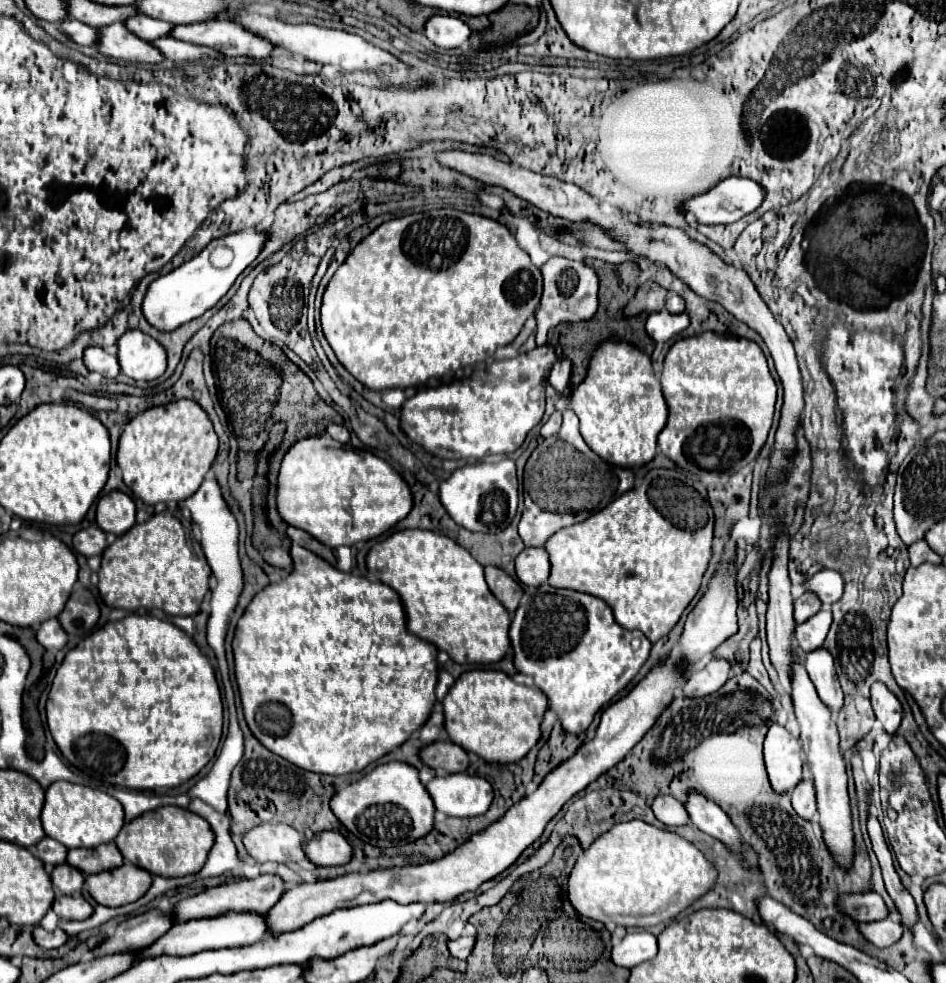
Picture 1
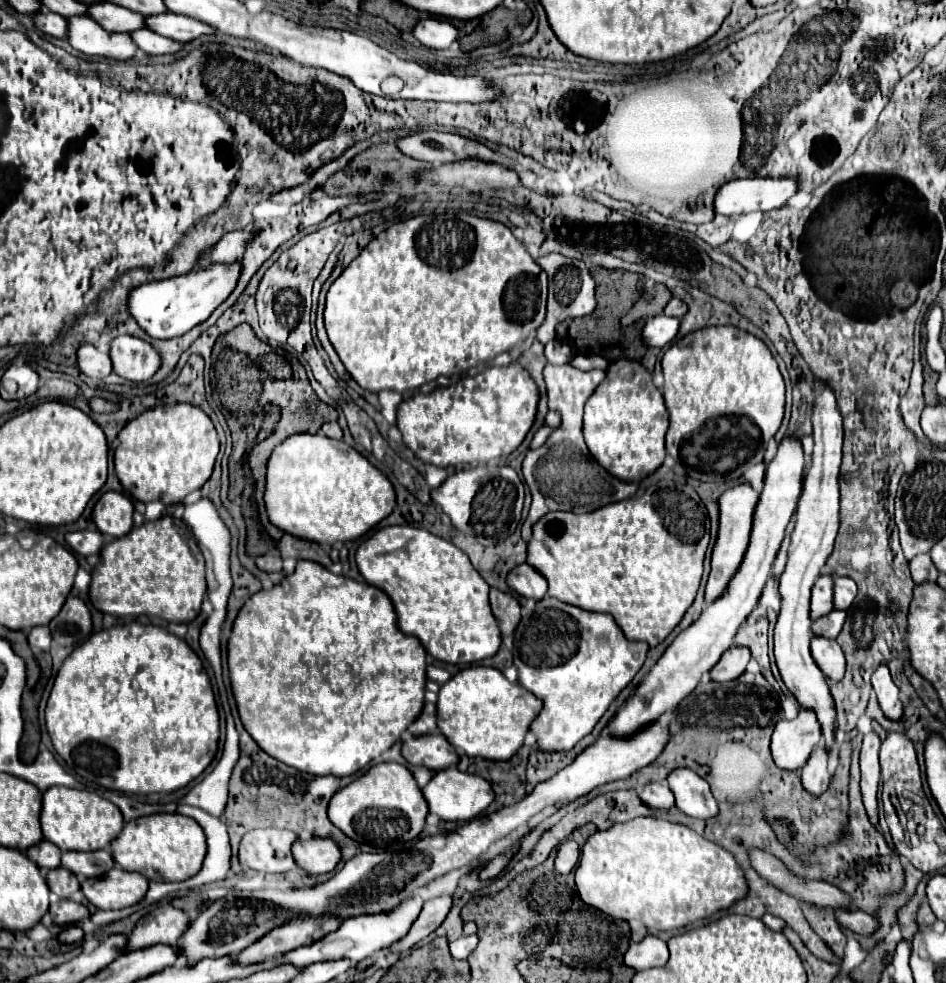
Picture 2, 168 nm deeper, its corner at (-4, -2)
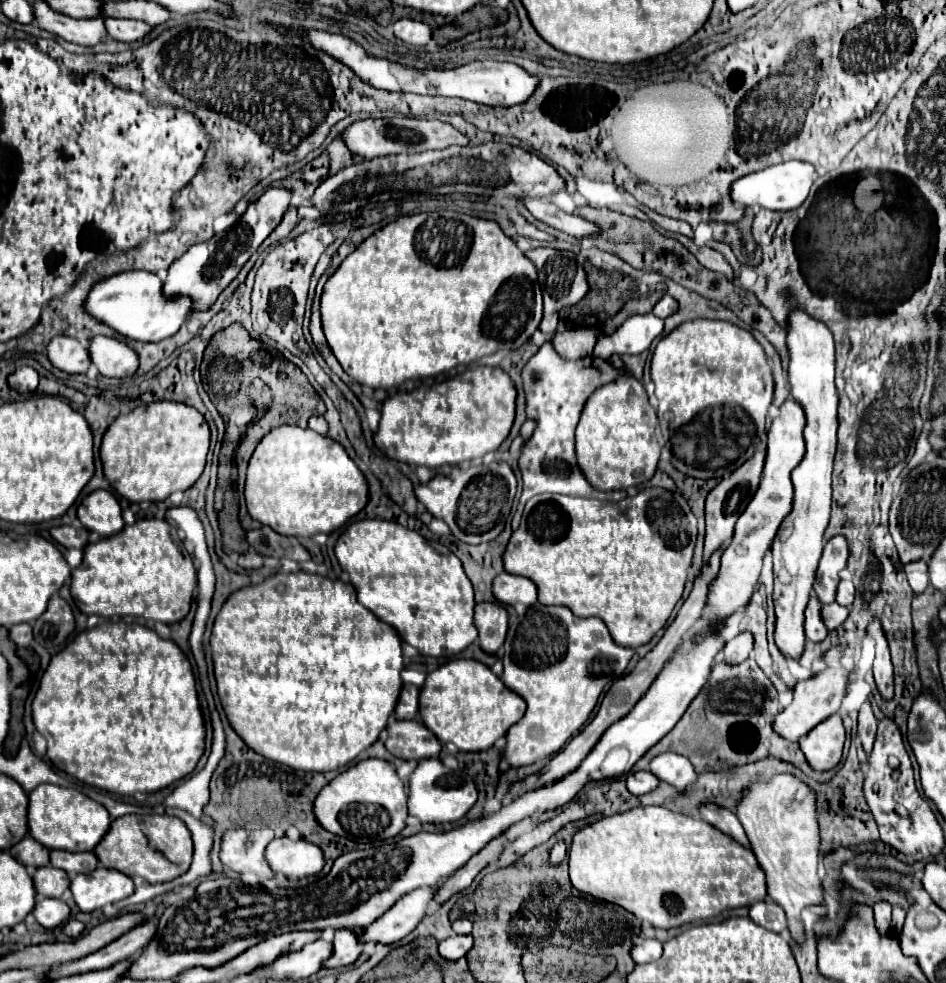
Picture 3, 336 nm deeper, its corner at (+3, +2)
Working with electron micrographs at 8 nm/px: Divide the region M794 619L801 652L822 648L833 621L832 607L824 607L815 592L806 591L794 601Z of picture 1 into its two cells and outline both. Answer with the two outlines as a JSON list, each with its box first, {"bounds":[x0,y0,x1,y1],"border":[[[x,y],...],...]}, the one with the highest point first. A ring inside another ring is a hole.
[{"bounds":[794,591,824,622],"border":[[[806,591],[805,594],[794,601],[795,622],[805,622],[823,608],[824,606],[822,605],[821,600],[817,594],[815,594],[815,592]]]},{"bounds":[794,606,832,654],"border":[[[825,606],[809,620],[796,623],[794,635],[803,654],[823,647],[832,621],[832,607]]]}]

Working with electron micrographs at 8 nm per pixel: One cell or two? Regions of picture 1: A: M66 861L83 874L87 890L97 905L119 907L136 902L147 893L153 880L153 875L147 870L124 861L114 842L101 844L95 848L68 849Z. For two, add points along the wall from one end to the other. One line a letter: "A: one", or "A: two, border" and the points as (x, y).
A: two, border (124, 863), (112, 868), (103, 869), (97, 873), (91, 873), (85, 877)

